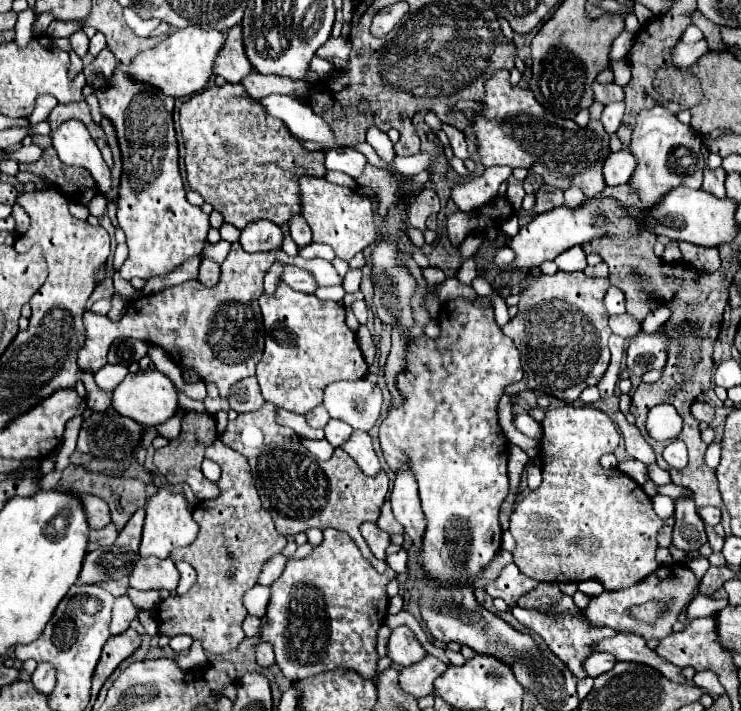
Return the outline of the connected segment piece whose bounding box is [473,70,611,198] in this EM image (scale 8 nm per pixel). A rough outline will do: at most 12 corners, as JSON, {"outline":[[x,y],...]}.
{"outline":[[487,82],[473,132],[485,166],[525,168],[589,198],[611,154],[599,120],[545,114],[533,92]]}

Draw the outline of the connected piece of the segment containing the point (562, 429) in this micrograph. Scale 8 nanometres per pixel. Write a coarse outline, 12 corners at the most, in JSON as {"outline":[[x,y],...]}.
{"outline":[[595,406],[543,418],[543,482],[513,562],[539,582],[627,588],[659,568],[643,488],[603,468]]}

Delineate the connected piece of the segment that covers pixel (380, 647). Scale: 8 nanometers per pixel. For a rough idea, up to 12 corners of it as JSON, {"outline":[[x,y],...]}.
{"outline":[[382,624],[377,633],[377,654],[383,658],[392,630]]}

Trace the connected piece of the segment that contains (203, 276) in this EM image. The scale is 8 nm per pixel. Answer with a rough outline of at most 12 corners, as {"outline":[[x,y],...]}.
{"outline":[[209,258],[199,266],[199,280],[215,286],[221,276],[221,266]]}

